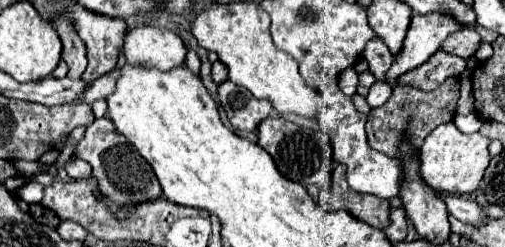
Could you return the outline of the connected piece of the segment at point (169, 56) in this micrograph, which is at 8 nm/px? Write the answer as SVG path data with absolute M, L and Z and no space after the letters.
M158 27L130 29L126 35L126 43L124 43L126 65L138 65L142 69L156 67L158 71L170 71L170 69L186 63L186 53L188 53L188 49L176 33L172 33L168 29L158 29Z

